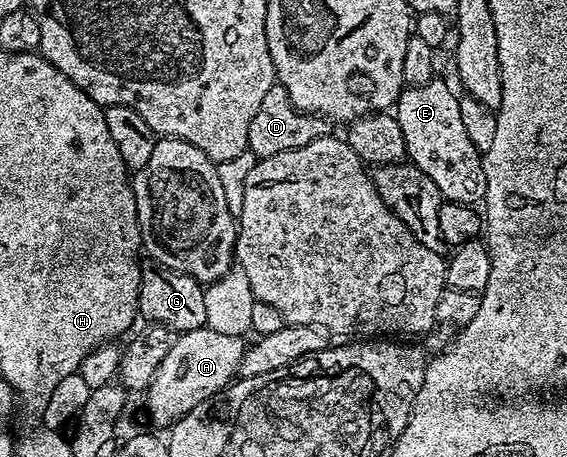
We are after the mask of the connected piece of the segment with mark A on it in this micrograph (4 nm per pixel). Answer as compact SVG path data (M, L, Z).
M202 326L196 330L182 331L176 337L161 368L145 391L147 414L159 426L170 428L181 416L193 412L197 404L209 400L226 390L239 374L245 342L242 337L227 337Z

